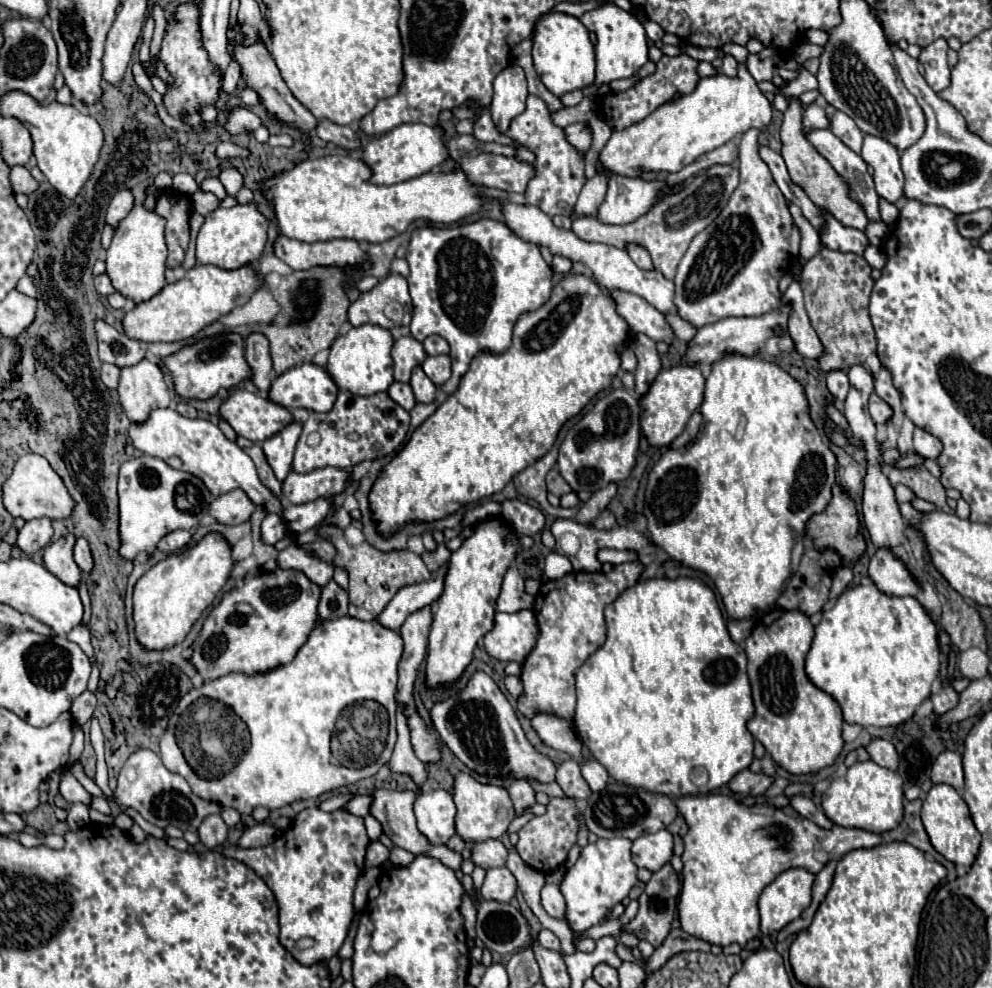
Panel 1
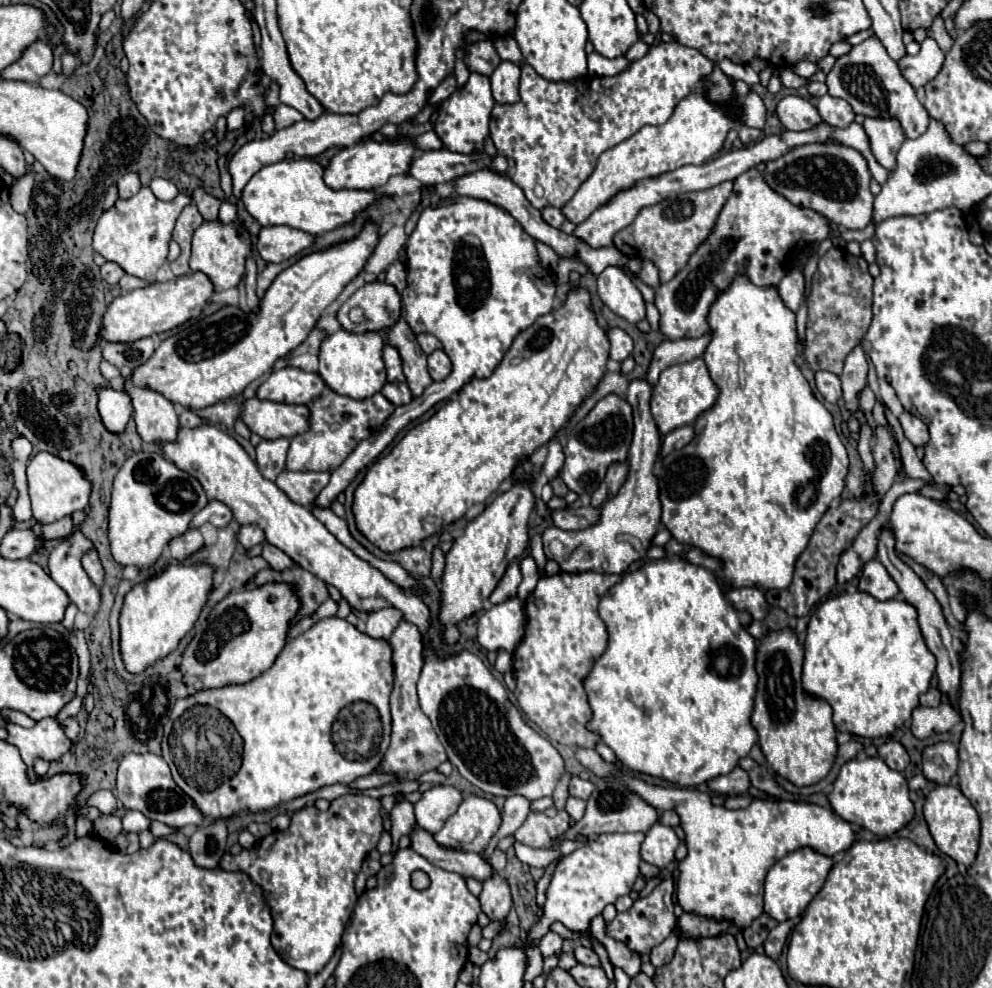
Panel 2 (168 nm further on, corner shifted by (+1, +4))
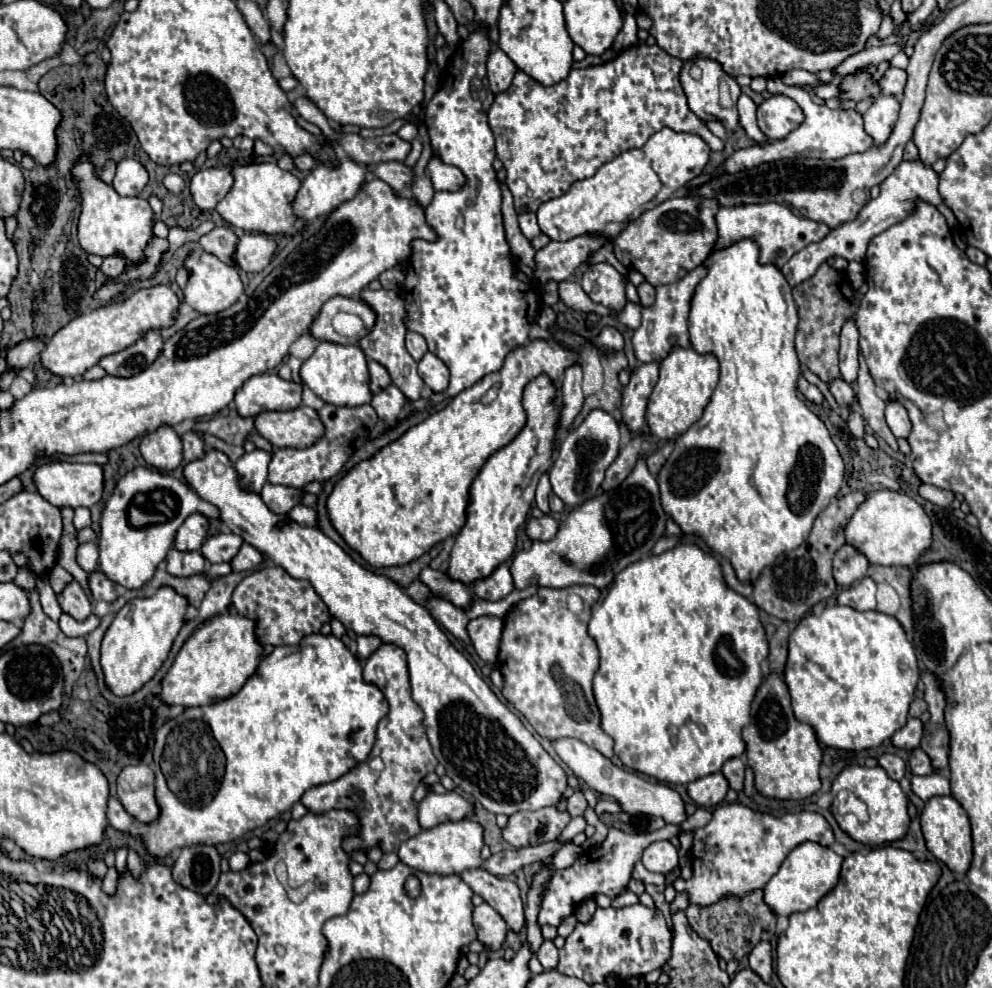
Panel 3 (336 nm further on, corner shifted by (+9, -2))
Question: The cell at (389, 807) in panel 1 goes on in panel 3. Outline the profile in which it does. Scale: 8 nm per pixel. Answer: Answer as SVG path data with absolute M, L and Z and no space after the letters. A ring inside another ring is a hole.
M472 869L468 873L460 873L460 877L470 885L470 889L484 897L488 905L492 905L506 925L514 931L520 933L524 927L524 907L520 899L518 885L510 879L504 877L492 877L490 873L484 873L484 869Z

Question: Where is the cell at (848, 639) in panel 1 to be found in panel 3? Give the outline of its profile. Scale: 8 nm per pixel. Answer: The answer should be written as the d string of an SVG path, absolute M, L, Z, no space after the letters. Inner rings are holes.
M828 607L820 615L804 617L790 633L784 683L788 685L792 709L798 721L808 723L822 745L862 751L890 739L908 721L908 705L918 683L918 661L902 625L878 611L854 611L850 607Z

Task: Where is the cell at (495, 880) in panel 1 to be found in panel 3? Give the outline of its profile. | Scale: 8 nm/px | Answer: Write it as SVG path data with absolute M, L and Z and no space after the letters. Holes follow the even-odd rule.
M482 903L474 909L474 929L478 941L484 947L488 947L488 951L502 949L508 933L508 925L488 903Z

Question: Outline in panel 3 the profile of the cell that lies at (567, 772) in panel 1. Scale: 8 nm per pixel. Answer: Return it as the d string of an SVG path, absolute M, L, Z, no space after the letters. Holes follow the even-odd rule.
M576 791L572 797L568 797L568 811L570 811L570 815L572 815L572 817L582 815L582 813L586 811L586 807L588 807L586 797L584 797L580 791Z

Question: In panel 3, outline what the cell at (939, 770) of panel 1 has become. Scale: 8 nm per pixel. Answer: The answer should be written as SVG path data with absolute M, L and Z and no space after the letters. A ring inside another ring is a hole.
M916 747L910 753L910 769L912 769L914 775L932 775L934 773L932 763L930 763L930 757L920 747Z

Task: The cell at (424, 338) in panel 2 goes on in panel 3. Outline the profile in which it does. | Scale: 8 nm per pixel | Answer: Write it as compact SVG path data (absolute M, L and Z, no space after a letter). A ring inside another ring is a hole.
M414 331L406 333L406 349L412 355L412 359L416 359L416 361L420 361L420 357L428 351L424 337L420 333L414 333Z

